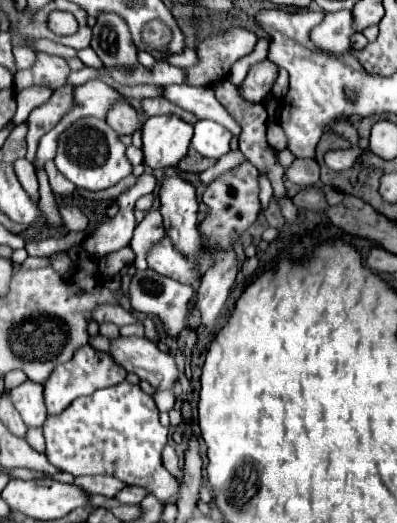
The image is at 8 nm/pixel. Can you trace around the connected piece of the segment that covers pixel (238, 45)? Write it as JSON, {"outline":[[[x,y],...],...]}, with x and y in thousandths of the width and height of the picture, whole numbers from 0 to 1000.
{"outline":[[[579,55],[564,67],[519,75],[499,90],[504,120],[469,132],[474,163],[534,163],[574,147],[594,113],[625,105],[645,86],[645,67],[620,55]]]}

